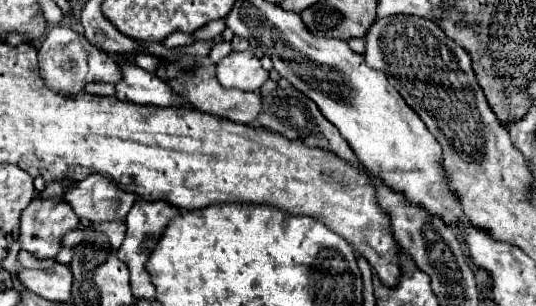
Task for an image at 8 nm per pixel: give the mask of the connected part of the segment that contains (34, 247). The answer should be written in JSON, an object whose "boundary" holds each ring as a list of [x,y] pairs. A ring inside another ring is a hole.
{"boundary":[[[37,199],[21,213],[21,247],[37,259],[55,257],[63,247],[63,235],[79,227],[79,217],[65,201]]]}

